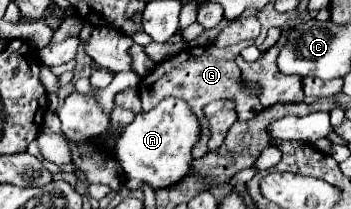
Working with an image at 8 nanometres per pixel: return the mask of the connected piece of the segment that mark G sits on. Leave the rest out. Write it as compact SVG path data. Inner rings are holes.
M243 41L231 47L213 47L213 45L199 45L199 47L187 47L183 49L179 55L159 63L151 73L147 73L141 83L139 83L139 95L143 101L143 111L151 111L163 97L175 96L179 97L193 107L193 112L201 123L201 137L192 149L194 159L198 159L207 155L208 139L210 132L208 121L204 117L203 109L207 103L215 101L215 99L233 99L235 101L240 121L249 121L253 119L259 111L261 111L261 103L255 95L251 95L243 83L241 83L241 71L235 63L235 57L239 55L241 49L255 45L255 41ZM187 95L187 97L185 97ZM242 110L242 113L241 113Z

